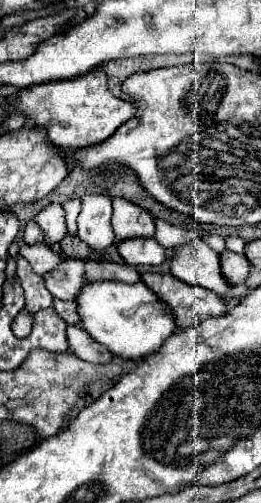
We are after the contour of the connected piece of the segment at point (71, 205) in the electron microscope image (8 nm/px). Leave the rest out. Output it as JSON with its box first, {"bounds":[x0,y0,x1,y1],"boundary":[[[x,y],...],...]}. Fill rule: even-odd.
{"bounds":[62,200,80,234],"boundary":[[[68,200],[62,204],[66,210],[66,226],[68,234],[76,234],[76,218],[80,214],[80,200]]]}

